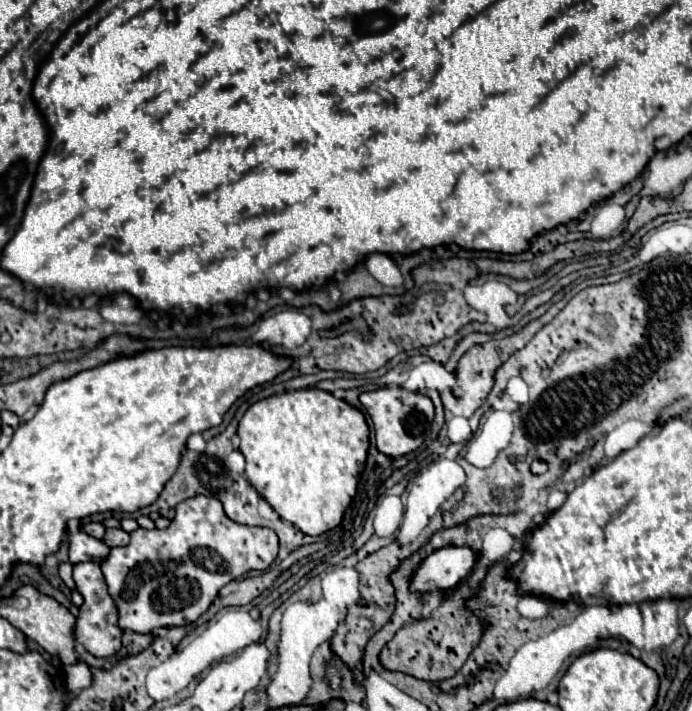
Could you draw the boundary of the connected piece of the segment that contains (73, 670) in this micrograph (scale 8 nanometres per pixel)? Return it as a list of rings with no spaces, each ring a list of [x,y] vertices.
[[[78,661],[76,665],[64,667],[64,681],[66,681],[66,689],[70,693],[78,693],[78,691],[90,687],[90,683],[92,683],[90,667],[82,661]]]

